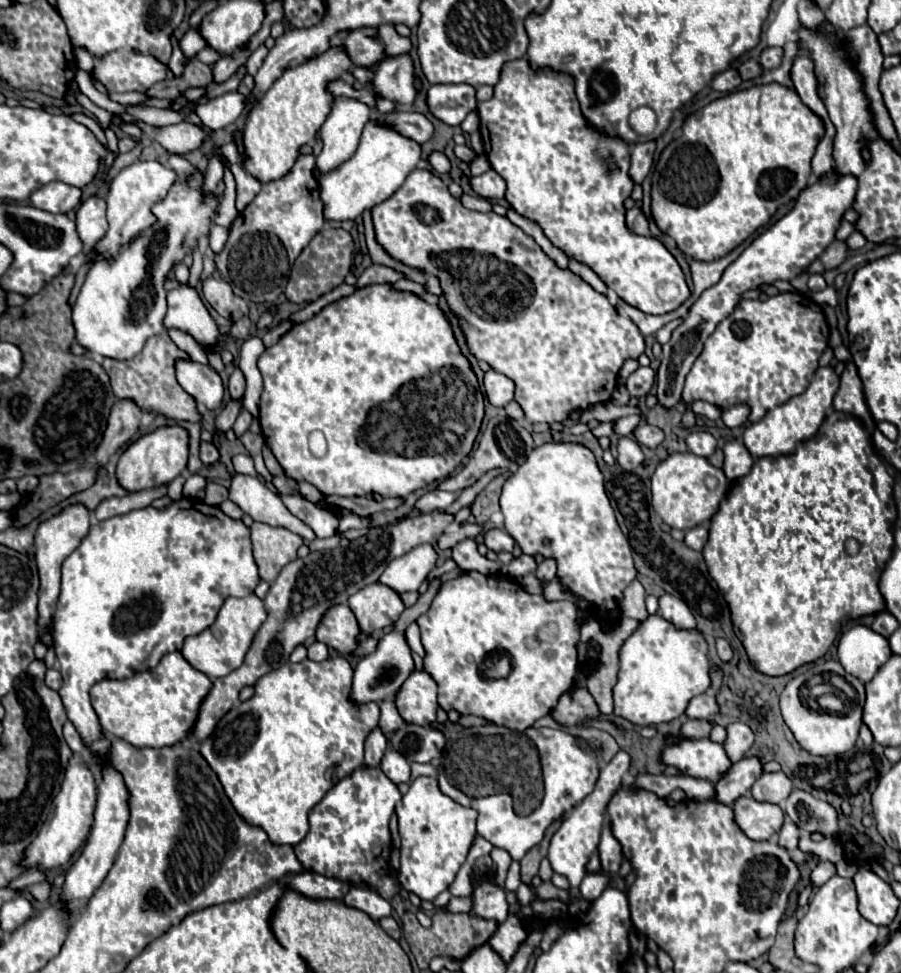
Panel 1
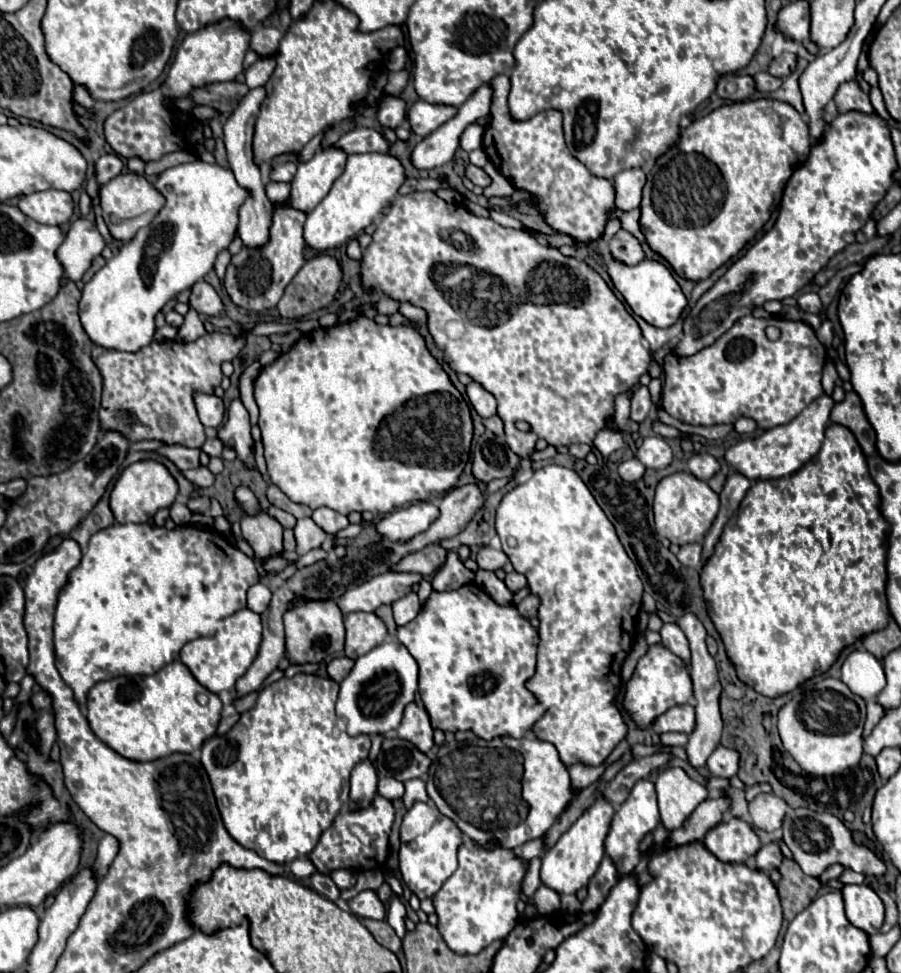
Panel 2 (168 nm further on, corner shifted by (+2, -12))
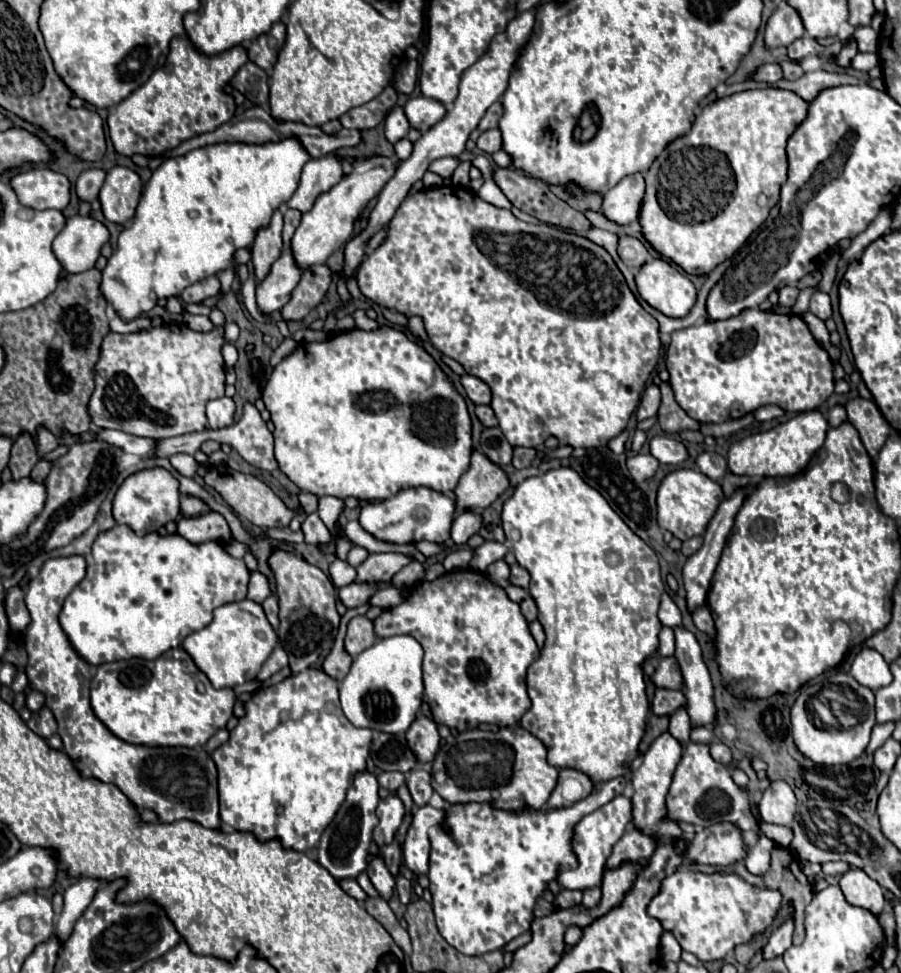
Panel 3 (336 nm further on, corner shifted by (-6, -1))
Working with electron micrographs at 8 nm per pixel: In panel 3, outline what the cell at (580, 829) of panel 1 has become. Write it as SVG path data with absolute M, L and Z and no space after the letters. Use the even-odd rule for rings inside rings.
M623 795L611 799L607 805L603 805L599 809L595 809L593 813L585 815L579 821L579 825L575 827L575 835L573 835L573 851L575 851L575 855L579 859L579 867L577 869L563 869L559 873L559 879L557 879L559 885L563 889L579 889L579 891L599 887L601 881L603 881L603 871L605 871L607 857L611 855L613 845L625 833L625 829L631 823L631 819L633 819L633 805Z

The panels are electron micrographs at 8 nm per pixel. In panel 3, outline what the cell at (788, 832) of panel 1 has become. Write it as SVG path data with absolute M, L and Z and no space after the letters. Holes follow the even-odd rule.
M761 837L757 841L757 845L753 849L749 849L747 859L745 859L745 867L749 873L753 875L763 875L769 869L769 861L771 861L771 849L773 849L773 841L767 837Z

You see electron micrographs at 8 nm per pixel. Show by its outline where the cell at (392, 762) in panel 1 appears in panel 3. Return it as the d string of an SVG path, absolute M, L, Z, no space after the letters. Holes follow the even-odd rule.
M391 771L391 773L379 773L379 775L377 775L377 781L379 781L379 785L381 785L383 789L395 793L395 791L405 783L405 777L403 777L403 773L399 773L399 771Z

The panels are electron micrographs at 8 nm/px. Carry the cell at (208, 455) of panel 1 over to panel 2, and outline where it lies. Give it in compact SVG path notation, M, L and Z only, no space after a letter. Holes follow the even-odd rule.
M163 446L159 448L159 454L167 456L169 460L173 460L181 470L189 470L189 468L199 468L199 450L195 448L183 448L183 446Z

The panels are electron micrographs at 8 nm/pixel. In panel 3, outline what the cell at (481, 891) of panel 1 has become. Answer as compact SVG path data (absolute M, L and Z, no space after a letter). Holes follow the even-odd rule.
M617 777L595 785L587 799L561 809L521 809L519 813L507 813L495 809L487 803L467 803L467 805L447 805L443 825L435 825L429 833L431 857L429 857L429 891L433 895L435 923L443 939L453 945L463 955L483 955L501 949L511 939L529 931L533 921L533 907L537 897L541 897L547 885L557 879L559 867L567 865L575 869L577 857L571 849L571 839L575 825L591 811L609 803L613 797L621 795L625 789L625 779Z

